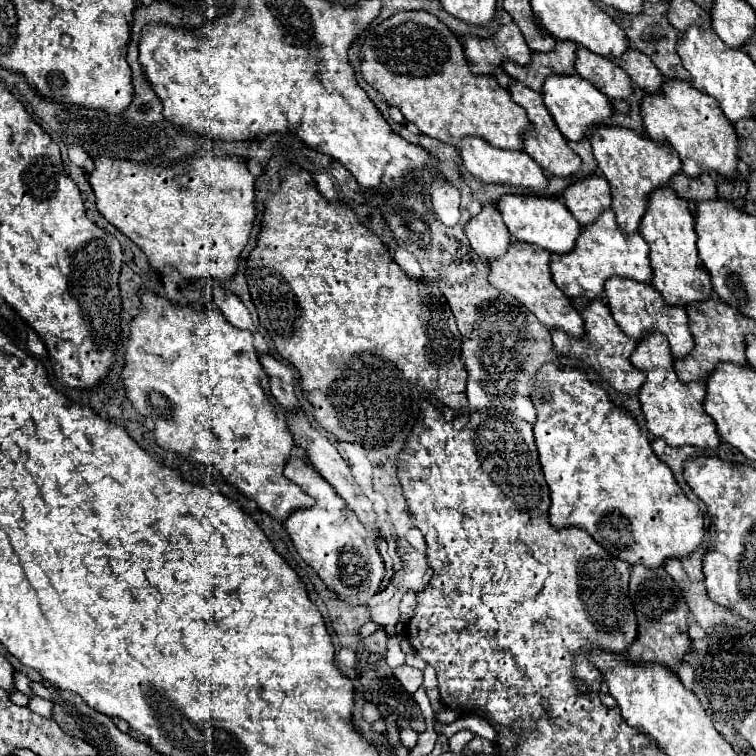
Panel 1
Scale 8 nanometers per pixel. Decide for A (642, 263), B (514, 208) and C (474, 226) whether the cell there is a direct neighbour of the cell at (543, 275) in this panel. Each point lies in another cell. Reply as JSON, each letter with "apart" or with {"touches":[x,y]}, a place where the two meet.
{"A":{"touches":[554,282]},"B":{"touches":[534,244]},"C":{"touches":[504,254]}}

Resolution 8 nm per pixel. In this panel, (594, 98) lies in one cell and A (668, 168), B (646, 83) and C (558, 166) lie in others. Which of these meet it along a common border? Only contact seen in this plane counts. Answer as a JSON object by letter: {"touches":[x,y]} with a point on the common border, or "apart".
{"A":{"touches":[597,125]},"B":"apart","C":{"touches":[553,118]}}

